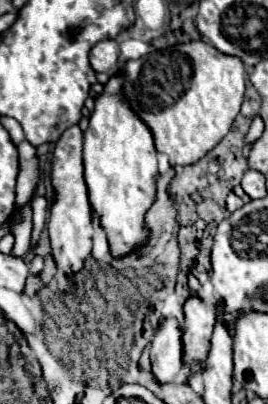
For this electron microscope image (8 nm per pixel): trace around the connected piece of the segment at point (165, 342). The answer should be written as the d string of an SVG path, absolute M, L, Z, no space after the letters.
M177 318L159 324L151 344L151 368L159 382L173 382L183 366L183 328Z

